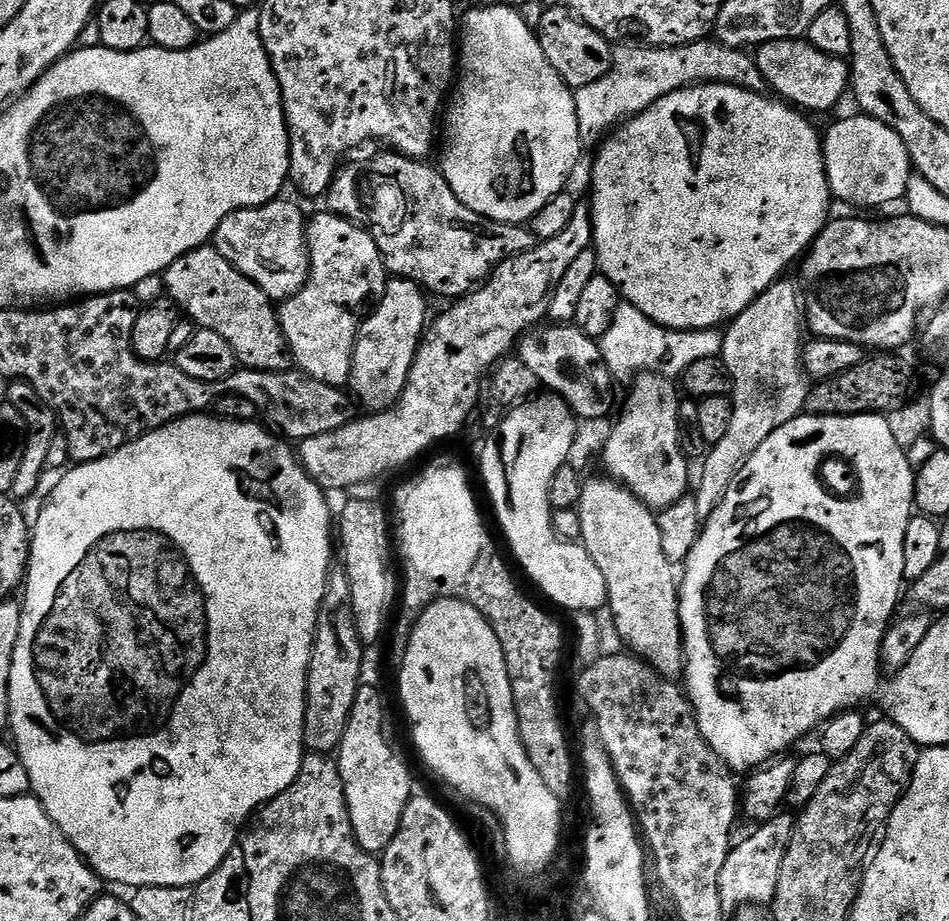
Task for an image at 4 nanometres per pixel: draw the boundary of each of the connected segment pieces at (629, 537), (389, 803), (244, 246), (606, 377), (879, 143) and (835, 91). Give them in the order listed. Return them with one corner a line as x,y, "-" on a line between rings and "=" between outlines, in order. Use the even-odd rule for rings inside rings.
611,479
604,480
588,480
582,490
582,498
578,505
578,511
582,518
582,534
580,540
584,548
590,554
590,558
594,558
594,562
598,566
598,570
602,570
602,574
606,578
606,586
608,587
608,603
607,607
612,608
612,620
616,623
616,632
622,639
628,643
627,651
635,654
645,664
649,664
655,672
660,673
666,680
673,682
679,681
684,674
684,629
680,627
680,590
678,587
678,576
674,573
674,566
666,558
666,550
662,550
662,534
658,530
658,522
656,521
657,513
649,508
643,500
639,500
629,488
625,488
623,484
=
368,682
361,683
356,692
346,734
338,749
338,763
356,840
362,850
382,854
390,842
394,842
394,834
398,834
402,814
414,795
414,789
403,758
388,741
388,732
384,729
384,700
379,690
=
284,199
257,208
240,208
221,222
214,237
214,246
222,258
231,260
274,302
286,301
301,292
310,267
306,215
294,201
=
556,322
552,328
537,327
518,341
518,358
534,373
534,378
549,393
560,396
581,421
600,420
617,407
614,378
600,353
599,343
581,328
=
855,114
832,124
822,136
824,145
824,161
828,185
833,197
844,204
853,204
856,208
880,208
883,204
892,204
895,200
903,201
908,194
908,183
914,175
912,159
906,150
906,142
898,138
891,126
886,122
878,122
873,116
=
804,38
766,42
755,49
754,59
765,85
779,99
808,114
830,111
850,88
849,61
839,56
822,54
822,50

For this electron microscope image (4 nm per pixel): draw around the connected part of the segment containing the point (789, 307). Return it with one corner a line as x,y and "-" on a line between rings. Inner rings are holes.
781,278
771,284
757,300
746,306
746,310
742,310
742,314
738,314
735,320
727,325
728,332
723,333
722,359
730,381
732,417
730,430
726,430
726,438
711,445
712,453
705,458
704,469
700,472
700,485
697,488
695,485
694,488
701,513
711,514
724,501
730,482
734,482
738,470
752,457
754,450
758,450
758,446
762,446
762,442
766,442
766,438
770,438
770,434
774,434
778,426
786,426
786,422
801,415
808,403
810,380
802,363
802,349
806,343
806,308
802,303
801,289
800,292
796,289
797,281
788,279

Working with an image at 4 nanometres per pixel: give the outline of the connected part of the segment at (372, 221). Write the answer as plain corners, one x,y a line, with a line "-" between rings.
384,150
369,164
341,167
328,188
326,208
372,235
393,277
412,280
433,297
459,298
473,292
502,262
535,248
538,240
527,227
494,222
462,206
443,172
428,163

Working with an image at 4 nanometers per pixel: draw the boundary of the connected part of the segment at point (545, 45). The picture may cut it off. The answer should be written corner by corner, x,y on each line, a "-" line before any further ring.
567,6
545,7
542,22
535,33
547,61
573,90
590,86
590,82
598,82
598,78
612,69
613,45
601,32
575,16

